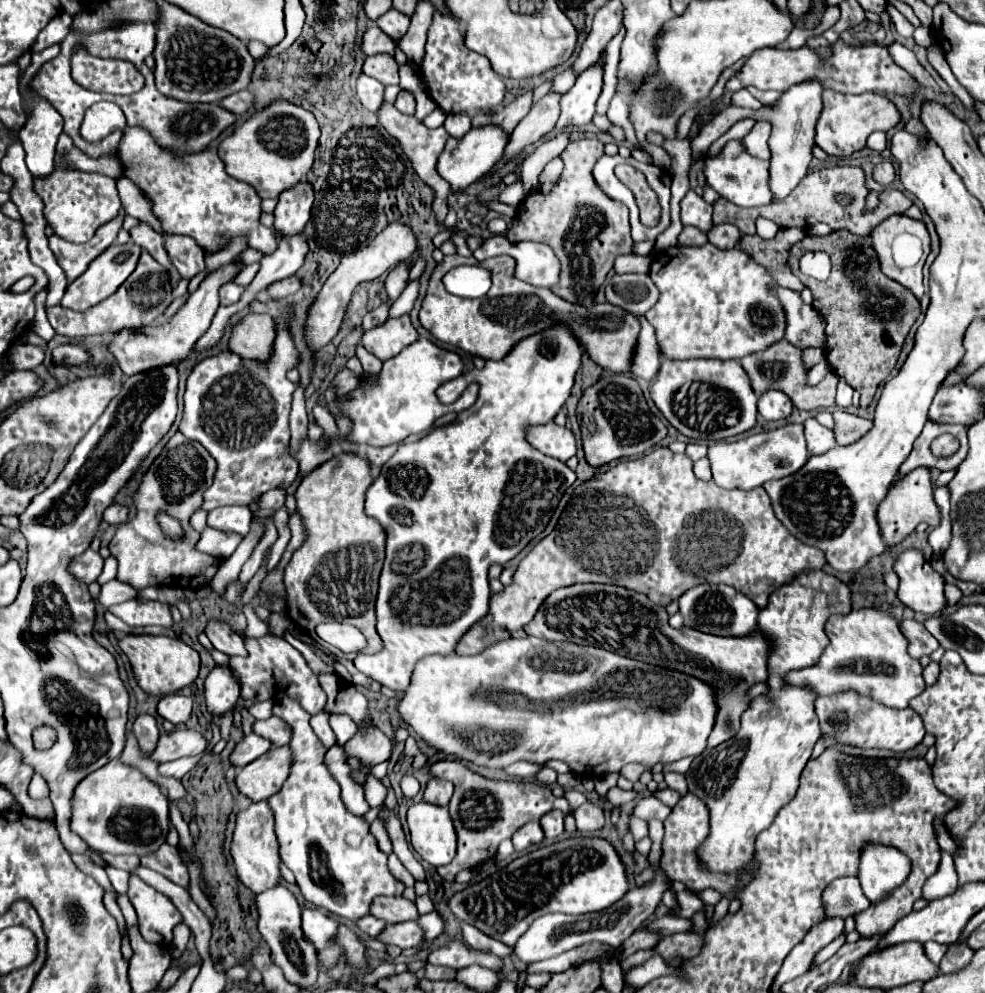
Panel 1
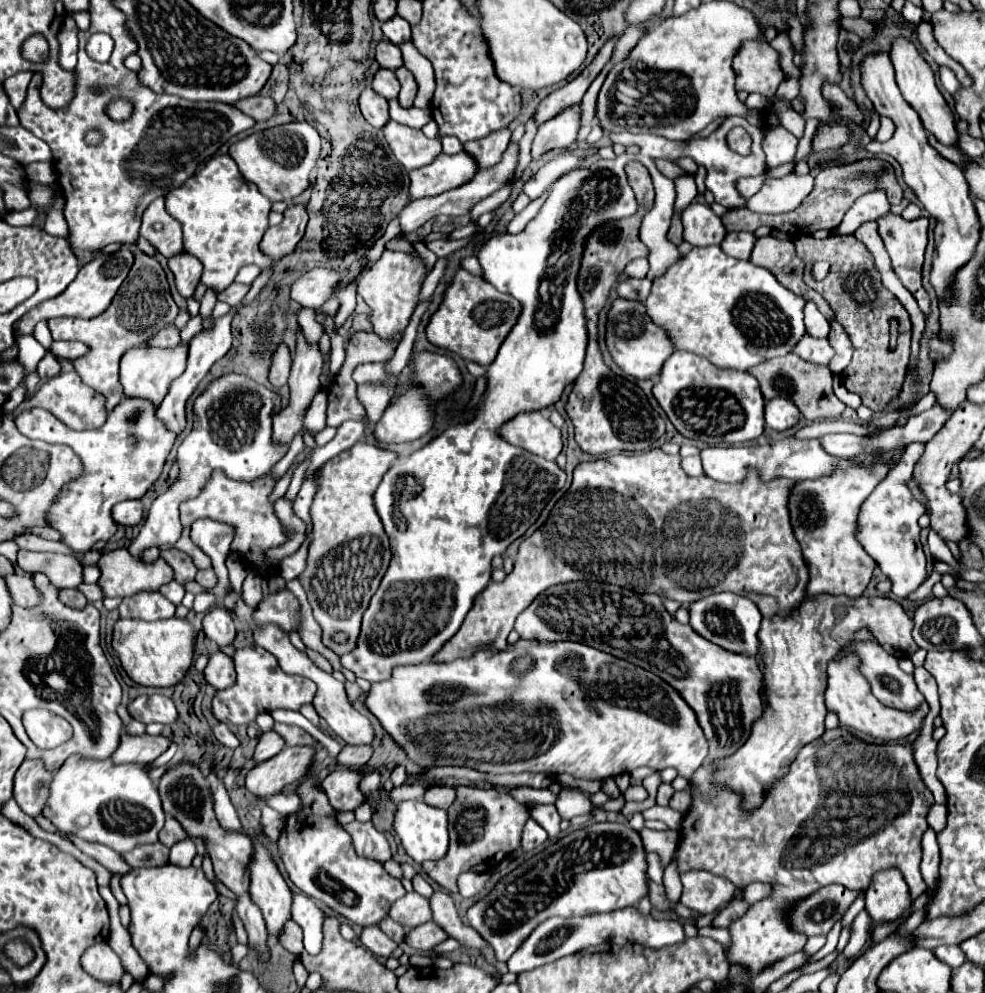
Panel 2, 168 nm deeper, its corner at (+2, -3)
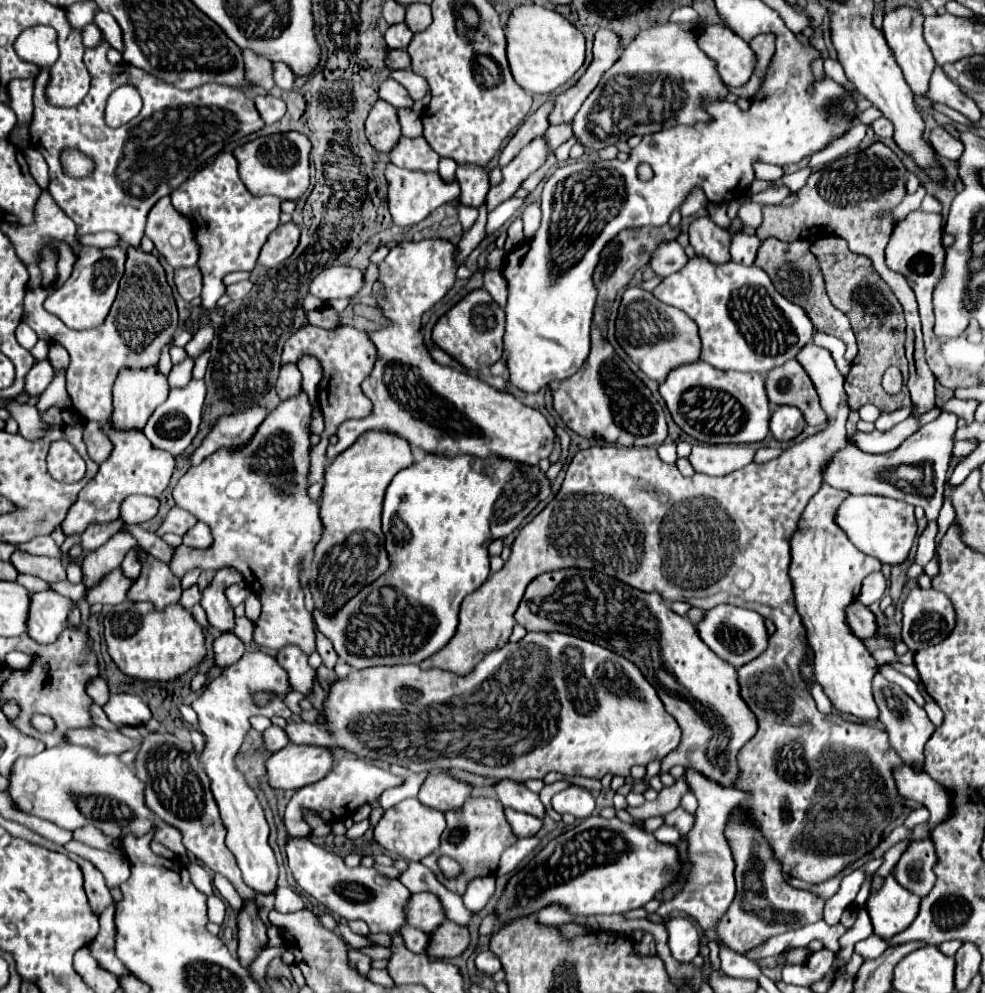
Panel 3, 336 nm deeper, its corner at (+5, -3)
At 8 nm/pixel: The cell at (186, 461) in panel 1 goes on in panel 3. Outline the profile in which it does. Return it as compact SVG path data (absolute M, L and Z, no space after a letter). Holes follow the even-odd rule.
M119 567L119 569L115 569L115 571L107 573L107 575L101 579L101 583L97 583L97 585L93 585L93 587L89 589L87 601L89 601L89 605L95 605L95 603L117 605L117 603L125 601L125 595L127 595L131 583L133 583L133 579L125 577L123 571L121 571L121 567Z

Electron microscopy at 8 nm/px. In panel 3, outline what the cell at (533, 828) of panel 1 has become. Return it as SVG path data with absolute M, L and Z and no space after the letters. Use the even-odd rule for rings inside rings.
M505 809L505 815L507 815L507 821L513 827L517 837L535 837L541 829L541 819L537 819L533 815L519 813L519 811L509 811L509 809Z

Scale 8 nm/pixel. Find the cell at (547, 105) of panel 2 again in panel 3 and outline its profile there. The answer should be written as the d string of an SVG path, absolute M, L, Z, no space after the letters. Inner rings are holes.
M547 101L543 103L537 111L529 113L523 121L523 125L517 129L517 133L509 139L507 147L501 151L501 157L499 157L499 165L505 167L531 139L535 139L537 135L543 135L549 127L549 113L553 111L553 101Z

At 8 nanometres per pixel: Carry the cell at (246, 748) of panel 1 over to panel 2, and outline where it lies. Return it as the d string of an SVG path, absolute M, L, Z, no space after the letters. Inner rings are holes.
M276 731L262 733L260 739L258 739L258 745L256 745L256 751L254 751L254 761L256 761L256 763L268 761L268 759L274 757L280 749L284 749L284 745L282 745L282 737L280 737Z

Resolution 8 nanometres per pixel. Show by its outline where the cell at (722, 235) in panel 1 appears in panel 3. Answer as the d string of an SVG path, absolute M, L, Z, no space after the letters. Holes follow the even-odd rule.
M735 233L731 237L731 259L741 265L751 265L755 261L755 253L761 241L757 235L747 235L747 233Z

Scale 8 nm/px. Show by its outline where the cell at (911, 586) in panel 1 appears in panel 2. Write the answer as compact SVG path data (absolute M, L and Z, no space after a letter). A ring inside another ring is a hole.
M912 443L904 449L902 461L892 469L886 479L878 483L878 487L870 493L870 497L862 503L858 515L856 537L864 551L878 563L882 573L892 581L894 597L902 599L914 589L918 589L926 581L926 557L920 545L920 525L918 519L926 511L920 503L912 499L912 493L906 487L906 481L912 477L914 463L924 453L924 443Z

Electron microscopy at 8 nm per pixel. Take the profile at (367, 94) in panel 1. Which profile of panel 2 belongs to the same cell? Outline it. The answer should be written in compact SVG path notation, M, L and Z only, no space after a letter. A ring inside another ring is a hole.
M370 87L360 95L360 109L364 119L376 129L384 129L384 125L390 121L388 101L374 93Z

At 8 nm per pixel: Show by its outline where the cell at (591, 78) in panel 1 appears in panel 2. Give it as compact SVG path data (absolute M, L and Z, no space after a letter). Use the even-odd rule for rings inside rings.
M574 105L562 111L556 119L544 123L532 141L532 159L540 159L552 149L566 149L574 143L580 129L580 107Z

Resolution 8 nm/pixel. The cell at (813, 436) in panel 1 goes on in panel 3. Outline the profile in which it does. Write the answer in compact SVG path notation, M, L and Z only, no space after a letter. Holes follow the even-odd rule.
M935 405L935 409L931 409L929 413L925 415L917 415L917 417L907 417L905 421L897 423L893 429L889 431L871 431L871 433L861 433L861 431L855 431L853 435L847 437L849 443L853 443L857 449L861 451L867 451L867 453L887 453L887 451L893 451L897 449L909 435L913 435L919 427L923 427L927 421L933 421L937 419L937 415L940 415L941 409Z

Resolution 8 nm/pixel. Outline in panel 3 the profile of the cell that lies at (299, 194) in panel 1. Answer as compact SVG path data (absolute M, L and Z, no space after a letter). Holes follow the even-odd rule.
M285 223L285 225L279 225L277 231L273 231L273 235L267 239L265 247L261 249L261 255L259 255L259 265L271 269L271 267L277 267L279 263L283 263L297 247L297 241L299 241L299 235L301 235L301 229L297 223Z

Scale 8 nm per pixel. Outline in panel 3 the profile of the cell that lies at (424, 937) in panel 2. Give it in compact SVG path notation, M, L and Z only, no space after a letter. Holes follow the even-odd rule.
M443 921L435 931L429 933L429 945L425 953L435 959L457 957L469 945L469 931L461 925Z

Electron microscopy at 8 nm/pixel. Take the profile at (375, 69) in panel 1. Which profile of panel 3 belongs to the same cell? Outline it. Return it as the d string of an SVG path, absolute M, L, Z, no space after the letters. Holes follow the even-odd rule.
M385 79L379 87L379 99L389 101L393 107L411 107L413 101L409 101L409 95L405 91L405 87L401 87L397 81L393 79Z

